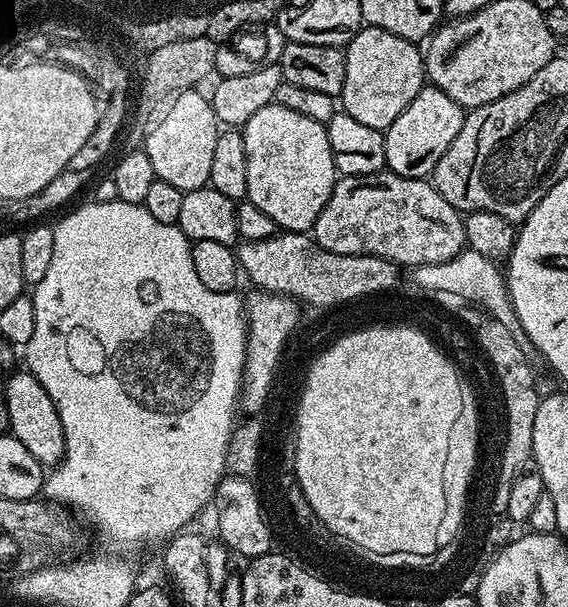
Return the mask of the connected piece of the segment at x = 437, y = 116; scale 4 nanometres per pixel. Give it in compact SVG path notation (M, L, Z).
M423 86L420 94L408 102L406 109L384 130L384 154L386 168L397 176L413 180L427 179L433 173L436 162L444 158L444 150L456 142L456 134L460 134L460 126L464 126L466 112L444 90L433 86Z

